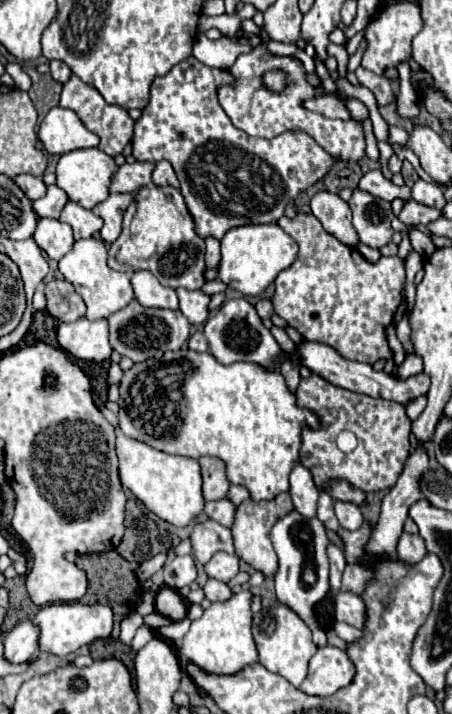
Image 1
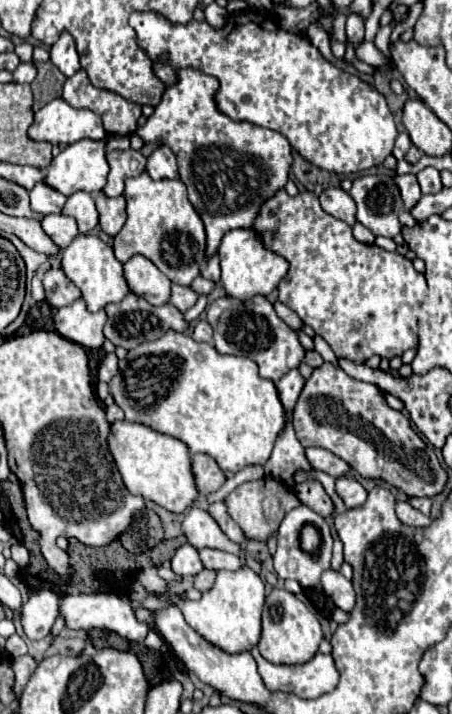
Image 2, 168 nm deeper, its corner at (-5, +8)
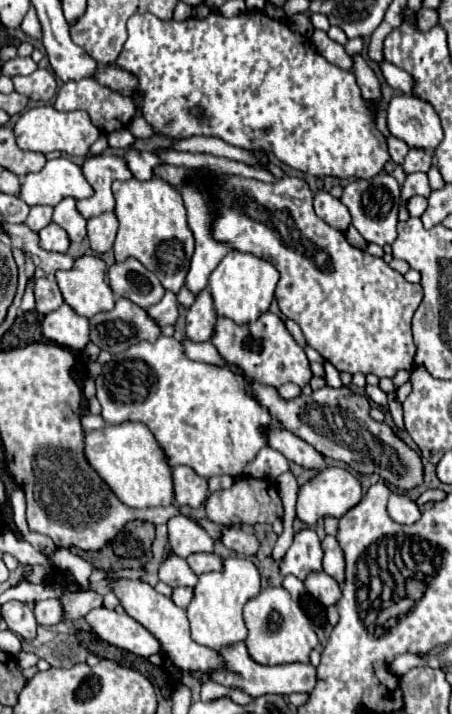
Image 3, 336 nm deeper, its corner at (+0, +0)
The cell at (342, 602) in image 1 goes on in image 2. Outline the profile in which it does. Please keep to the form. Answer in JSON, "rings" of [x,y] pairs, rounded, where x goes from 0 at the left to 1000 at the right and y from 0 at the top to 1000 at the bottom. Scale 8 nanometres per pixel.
{"rings":[[[719,800],[710,805],[710,819],[719,825],[719,831],[741,842],[741,847],[750,853],[759,853],[763,859],[772,859],[785,847],[785,825],[777,819],[772,811],[763,811],[750,800]]]}

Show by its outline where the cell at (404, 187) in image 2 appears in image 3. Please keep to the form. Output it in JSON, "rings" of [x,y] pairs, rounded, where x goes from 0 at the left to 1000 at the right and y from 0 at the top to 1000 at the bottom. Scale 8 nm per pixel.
{"rings":[[[912,276],[912,279],[903,282],[903,298],[907,298],[912,304],[929,304],[929,301],[938,298],[942,287],[947,287],[947,279],[942,279],[942,276]]]}

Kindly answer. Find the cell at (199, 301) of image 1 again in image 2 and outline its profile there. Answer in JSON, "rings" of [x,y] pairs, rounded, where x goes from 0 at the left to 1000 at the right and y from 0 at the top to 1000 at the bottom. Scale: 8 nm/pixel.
{"rings":[[[383,399],[378,402],[383,410],[378,410],[378,424],[400,433],[400,436],[414,436],[431,427],[436,422],[436,410],[423,405],[423,402],[405,402],[405,399]]]}

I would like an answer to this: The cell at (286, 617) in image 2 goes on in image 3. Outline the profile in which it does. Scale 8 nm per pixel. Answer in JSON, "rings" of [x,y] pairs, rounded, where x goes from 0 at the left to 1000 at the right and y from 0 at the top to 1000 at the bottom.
{"rings":[[[588,822],[562,839],[553,839],[540,847],[540,870],[549,878],[549,915],[566,929],[580,931],[681,929],[690,906],[704,903],[688,868],[668,856],[662,842],[648,840],[628,822]]]}

